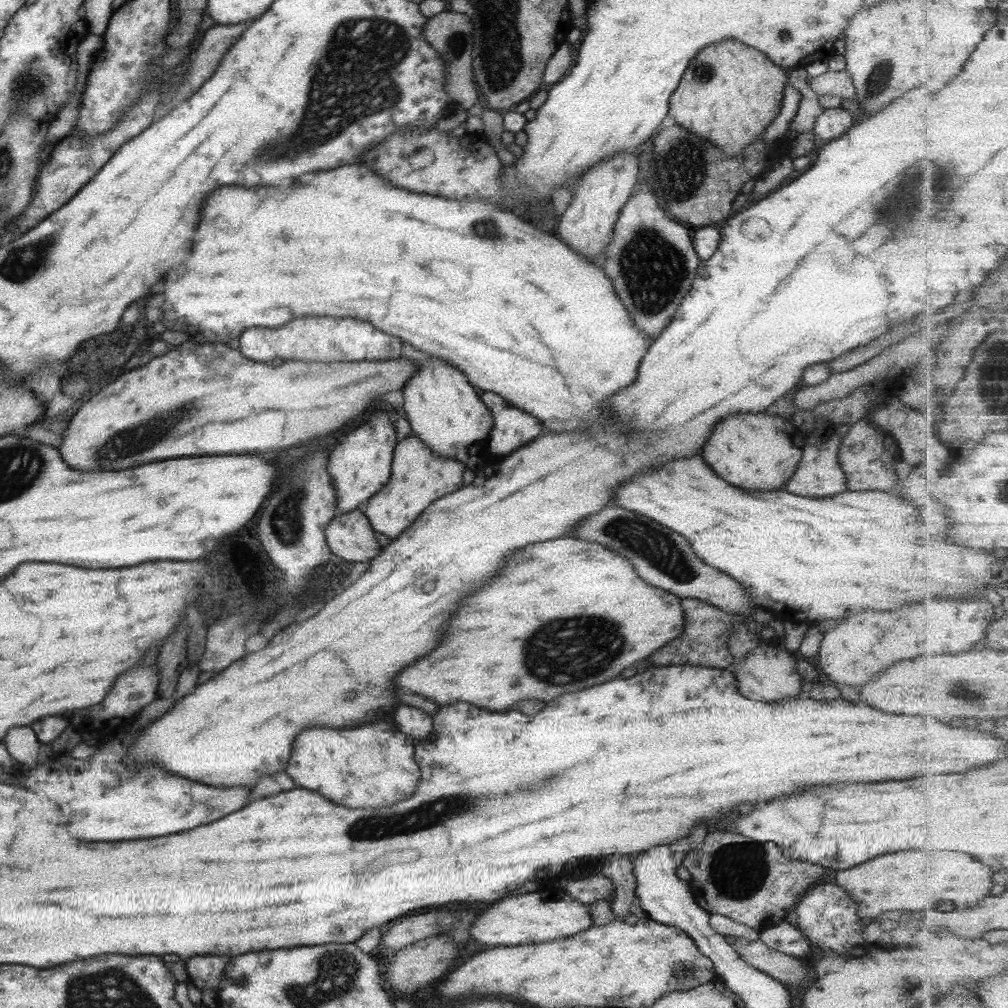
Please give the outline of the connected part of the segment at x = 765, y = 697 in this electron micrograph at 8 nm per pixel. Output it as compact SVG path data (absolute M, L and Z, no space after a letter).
M762 641L760 646L752 650L746 658L735 661L730 669L733 672L735 686L739 688L739 694L749 700L759 702L777 703L779 700L787 700L799 696L801 693L801 678L795 672L797 655L783 652L783 648L771 647L771 643Z

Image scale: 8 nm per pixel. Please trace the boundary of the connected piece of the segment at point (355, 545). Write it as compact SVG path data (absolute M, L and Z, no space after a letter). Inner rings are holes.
M360 507L345 514L337 514L325 527L329 550L347 562L361 562L375 558L383 549L376 541L374 530Z

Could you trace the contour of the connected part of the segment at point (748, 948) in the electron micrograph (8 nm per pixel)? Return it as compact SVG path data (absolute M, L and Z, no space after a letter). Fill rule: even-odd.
M758 938L738 949L745 964L768 974L781 984L809 986L811 971L795 957L767 948Z

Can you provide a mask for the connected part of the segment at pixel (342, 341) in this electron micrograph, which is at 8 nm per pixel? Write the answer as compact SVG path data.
M295 318L277 330L251 328L239 336L239 350L253 362L273 358L301 362L390 361L401 354L401 340L357 318Z

